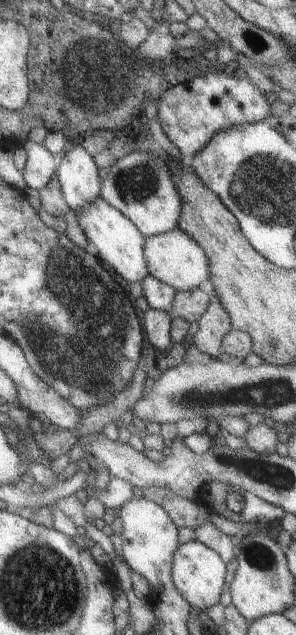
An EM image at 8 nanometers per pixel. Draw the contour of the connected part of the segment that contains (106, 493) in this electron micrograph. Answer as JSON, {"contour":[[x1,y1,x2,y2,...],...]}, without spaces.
{"contour":[[112,477,106,484,104,489,96,488,91,482,88,485,83,486,81,490,74,492,74,495,81,504,86,502,88,496,94,496,104,508,112,509,113,511,133,496,132,484,124,482,120,478]]}

